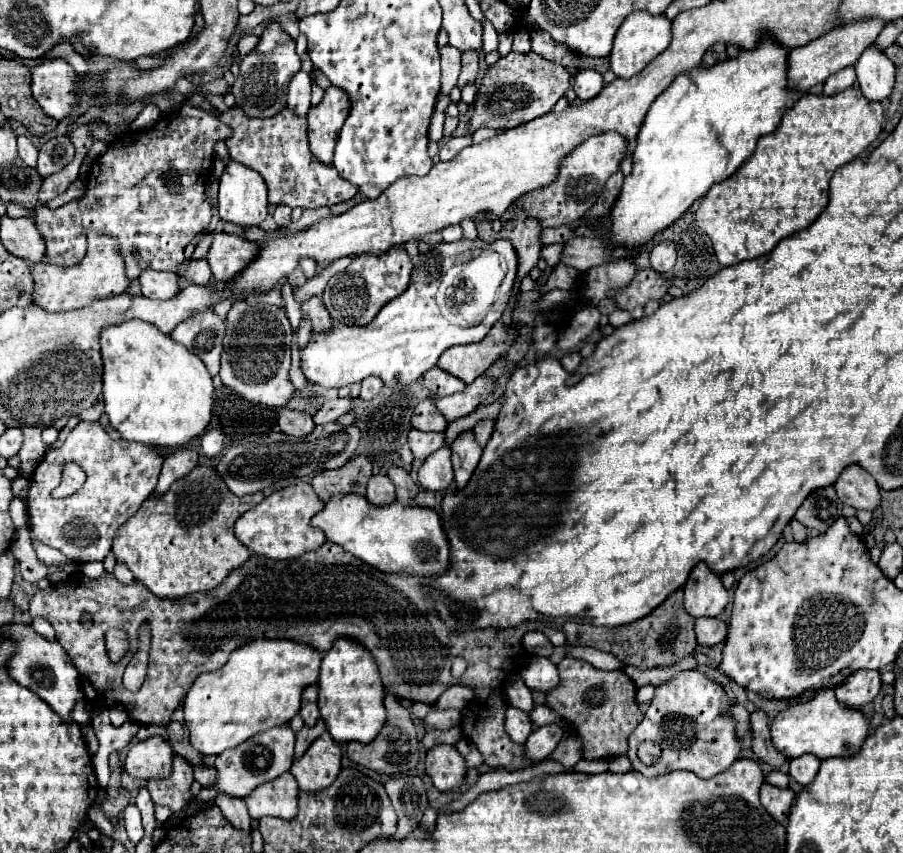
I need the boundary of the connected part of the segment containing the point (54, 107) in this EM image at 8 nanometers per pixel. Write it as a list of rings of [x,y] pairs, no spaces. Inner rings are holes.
[[[63,58],[45,60],[31,70],[33,98],[39,102],[43,112],[55,120],[63,120],[71,114],[79,102],[77,92],[79,74]]]

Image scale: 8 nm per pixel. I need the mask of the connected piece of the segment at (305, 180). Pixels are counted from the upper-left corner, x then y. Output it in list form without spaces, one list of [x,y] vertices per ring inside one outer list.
[[[191,94],[187,102],[201,106],[201,110],[213,112],[221,122],[225,122],[231,128],[231,136],[225,140],[229,156],[235,162],[241,162],[263,176],[269,188],[269,204],[287,204],[291,208],[313,210],[351,200],[359,192],[359,188],[341,178],[331,164],[321,164],[311,154],[307,142],[307,122],[293,110],[283,108],[279,114],[271,118],[251,118],[237,104],[227,108],[225,112],[219,112],[205,94]]]

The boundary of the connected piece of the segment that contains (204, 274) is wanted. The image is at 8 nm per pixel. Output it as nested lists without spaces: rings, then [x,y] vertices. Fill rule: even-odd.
[[[207,258],[203,260],[191,260],[189,262],[189,270],[185,272],[187,280],[195,282],[195,284],[209,284],[213,280],[213,274],[211,274],[211,266],[207,262]]]

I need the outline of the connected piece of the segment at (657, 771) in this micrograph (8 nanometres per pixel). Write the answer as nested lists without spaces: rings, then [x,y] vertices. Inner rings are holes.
[[[685,670],[669,684],[655,688],[655,698],[645,710],[641,724],[627,738],[629,744],[627,756],[633,768],[649,778],[669,774],[675,770],[691,770],[699,778],[713,778],[721,770],[727,770],[737,760],[741,750],[727,708],[729,708],[729,700],[725,696],[725,690],[719,684],[711,682],[699,670]],[[645,740],[657,742],[663,750],[663,756],[653,766],[641,764],[635,752],[637,744]]]

